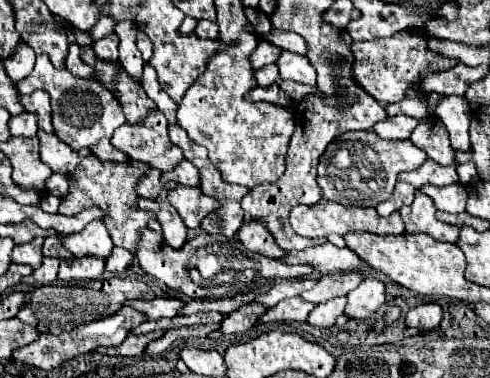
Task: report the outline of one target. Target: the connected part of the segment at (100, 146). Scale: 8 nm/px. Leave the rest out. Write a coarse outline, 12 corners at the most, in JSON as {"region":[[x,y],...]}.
{"region":[[48,54],[20,94],[46,90],[54,134],[124,162],[110,136],[124,122],[116,98],[92,78],[54,68]]}

